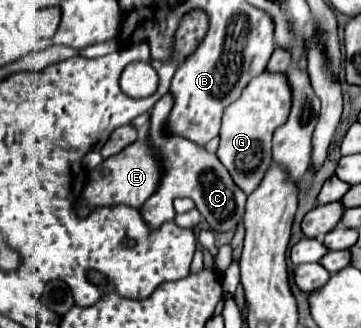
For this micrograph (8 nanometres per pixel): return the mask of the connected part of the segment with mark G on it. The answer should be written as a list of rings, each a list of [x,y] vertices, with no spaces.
[[[263,72],[255,76],[239,100],[235,100],[221,120],[219,148],[217,158],[229,170],[233,182],[245,192],[251,194],[263,180],[267,168],[271,166],[271,138],[275,128],[283,126],[291,108],[291,92],[285,82],[285,74]]]

